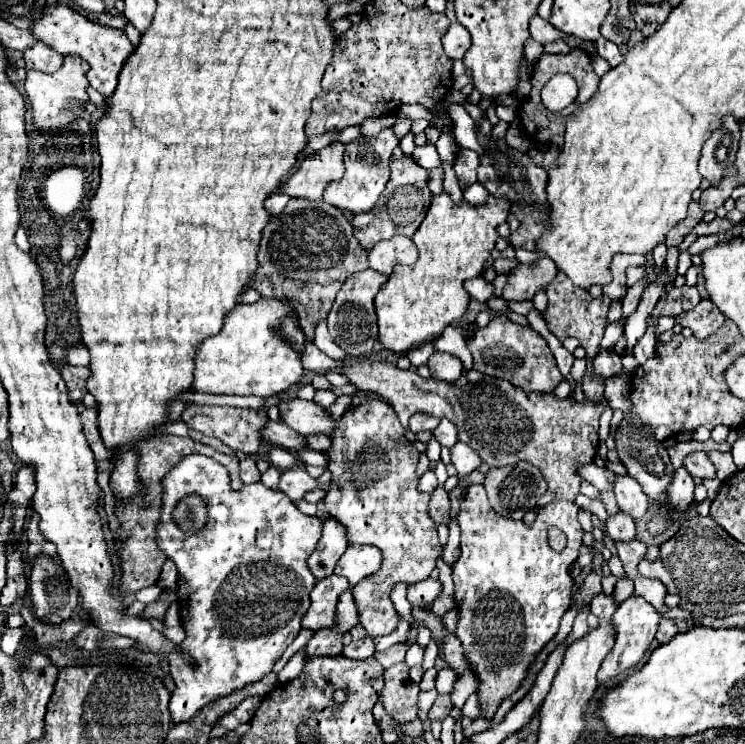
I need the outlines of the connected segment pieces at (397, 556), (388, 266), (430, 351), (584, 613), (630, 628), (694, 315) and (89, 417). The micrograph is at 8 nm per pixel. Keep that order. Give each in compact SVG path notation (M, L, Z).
M379 398L361 400L355 406L355 410L347 412L339 420L339 426L333 432L331 440L333 440L333 446L327 452L327 456L329 456L329 470L333 474L333 488L325 496L325 508L331 516L335 516L347 528L349 544L371 544L383 552L381 570L375 576L361 580L353 588L355 606L359 610L359 622L369 636L391 634L399 624L399 614L389 596L391 588L395 588L397 582L411 586L415 582L427 580L431 570L435 568L435 560L441 548L439 536L437 536L437 524L429 516L429 508L427 508L431 496L419 490L419 476L417 476L419 452L415 450L415 446L407 442L405 430L395 410Z
M393 236L391 240L379 242L375 248L369 252L369 268L381 272L381 274L391 274L395 264L415 264L417 260L417 248L407 236Z
M433 342L431 344L423 344L421 348L415 348L411 350L411 354L407 354L407 358L411 360L413 366L421 366L421 364L427 364L427 360L435 354L435 348L433 348Z
M581 608L579 612L577 612L577 616L575 616L575 624L573 624L573 630L571 630L571 634L567 636L567 646L571 644L571 642L575 642L577 638L583 638L587 632L589 632L589 626L587 626L587 616L589 616L589 608Z
M633 594L633 596L629 596L627 600L621 602L621 606L617 608L617 612L613 614L613 624L615 624L615 630L617 630L617 640L615 640L613 650L607 654L607 658L603 660L603 664L599 668L599 674L597 674L599 682L605 682L611 676L621 674L623 670L631 668L633 664L637 664L643 658L645 650L651 646L651 642L655 638L659 620L661 620L661 614L657 612L657 608L653 604L649 604L639 594Z
M703 298L695 308L679 314L675 320L677 320L677 324L691 328L695 338L705 340L725 322L725 316L723 316L723 312L719 312L715 308L715 304L711 304L709 298Z
M85 408L81 412L81 424L83 424L83 432L85 432L89 444L101 440L99 430L97 430L97 408Z

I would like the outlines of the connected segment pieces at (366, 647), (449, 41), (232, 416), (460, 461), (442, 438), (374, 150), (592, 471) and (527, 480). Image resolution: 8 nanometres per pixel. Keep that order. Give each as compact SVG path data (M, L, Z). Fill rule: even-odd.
M363 638L363 640L353 640L351 644L347 644L343 648L343 656L347 658L355 658L355 660L365 660L365 658L371 658L375 652L375 644L373 644L373 638Z
M459 22L451 24L447 34L443 36L443 48L445 48L447 56L453 58L453 60L463 58L465 52L469 50L469 46L471 46L471 36L469 36L467 28L461 26Z
M191 404L183 414L181 414L181 420L205 434L205 436L213 436L213 438L219 438L223 444L227 444L229 448L233 450L241 450L249 456L257 454L261 444L263 444L263 438L259 436L259 432L263 430L263 424L267 424L269 416L267 416L267 408L259 408L259 410L251 410L251 408L231 408L231 406L199 406L199 404Z
M460 441L450 449L450 453L451 463L455 466L459 479L467 477L483 463L472 448Z
M441 420L441 424L433 430L441 446L451 448L457 442L457 426L451 424L449 420Z
M391 128L379 132L373 138L359 136L357 140L345 144L345 168L347 168L345 176L341 180L331 182L325 188L323 200L331 206L337 206L337 208L353 212L353 214L369 212L377 204L379 194L385 190L385 184L389 180L389 158L397 144L399 144L399 140Z
M595 462L577 466L577 474L587 482L591 482L597 490L611 490L611 484L615 484L615 476L617 476L609 468L601 468Z
M519 462L515 466L501 466L501 468L491 468L485 474L485 482L483 482L487 496L489 496L489 504L491 508L503 516L503 518L511 518L511 520L521 520L529 510L535 510L537 500L541 498L541 494L547 490L547 482L543 480L543 474L539 472L539 468L531 466L529 462Z

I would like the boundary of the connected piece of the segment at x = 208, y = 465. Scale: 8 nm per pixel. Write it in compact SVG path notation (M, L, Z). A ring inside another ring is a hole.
M201 454L183 458L163 478L165 494L157 542L179 570L177 600L181 608L181 622L187 632L181 648L195 662L195 668L189 668L179 656L171 656L169 666L177 686L169 704L173 722L191 720L207 702L261 680L267 672L271 672L285 648L301 632L301 620L311 604L309 592L315 586L315 576L311 576L311 570L307 568L307 556L311 556L319 542L323 522L317 516L303 514L281 490L271 490L261 482L243 486L241 490L233 490L229 486L231 478L227 468ZM187 496L201 496L207 506L207 522L197 532L183 532L173 520L175 506Z

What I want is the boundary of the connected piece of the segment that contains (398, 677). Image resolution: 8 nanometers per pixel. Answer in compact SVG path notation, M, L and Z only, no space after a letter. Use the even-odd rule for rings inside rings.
M405 662L385 670L385 688L381 692L383 708L397 722L409 722L417 718L419 686L409 678L409 666Z

